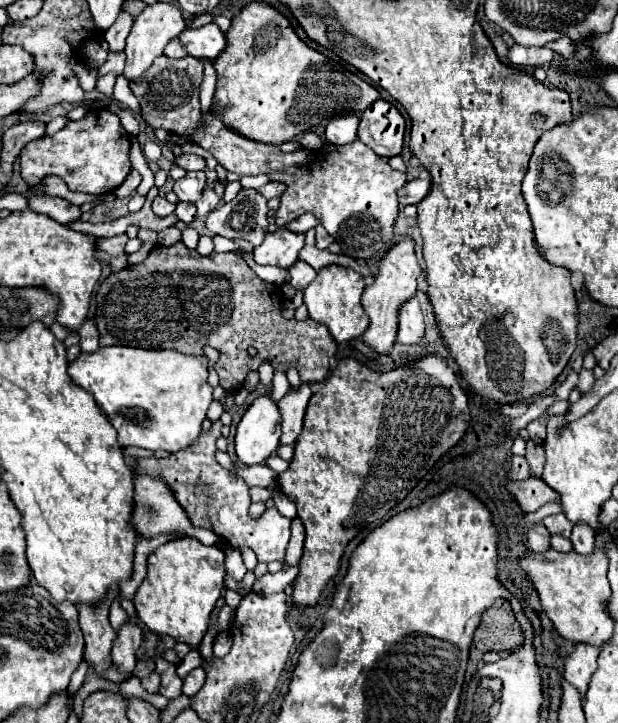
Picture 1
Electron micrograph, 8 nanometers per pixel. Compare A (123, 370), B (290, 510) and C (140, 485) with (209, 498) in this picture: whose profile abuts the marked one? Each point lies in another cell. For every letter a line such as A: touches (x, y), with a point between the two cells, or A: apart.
A: touches (189, 445)
B: touches (281, 513)
C: touches (177, 500)

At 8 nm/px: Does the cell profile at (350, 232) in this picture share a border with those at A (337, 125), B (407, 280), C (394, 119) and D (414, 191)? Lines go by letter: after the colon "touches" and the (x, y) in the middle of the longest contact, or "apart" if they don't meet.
A: touches (346, 143)
B: touches (389, 249)
C: touches (372, 149)
D: touches (397, 195)

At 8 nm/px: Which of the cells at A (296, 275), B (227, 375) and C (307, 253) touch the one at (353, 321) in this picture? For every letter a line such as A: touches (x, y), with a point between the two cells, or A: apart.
A: touches (311, 281)
B: touches (326, 327)
C: touches (344, 265)

